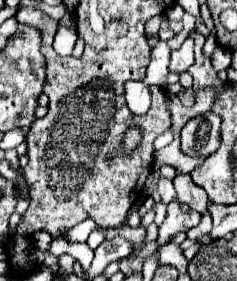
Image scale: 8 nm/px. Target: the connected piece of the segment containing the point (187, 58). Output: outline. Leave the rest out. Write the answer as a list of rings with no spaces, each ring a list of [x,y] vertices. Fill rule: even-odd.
[[[190,34],[178,50],[172,50],[170,72],[182,74],[184,70],[188,70],[192,66],[192,62],[194,62],[194,36],[196,34]]]

